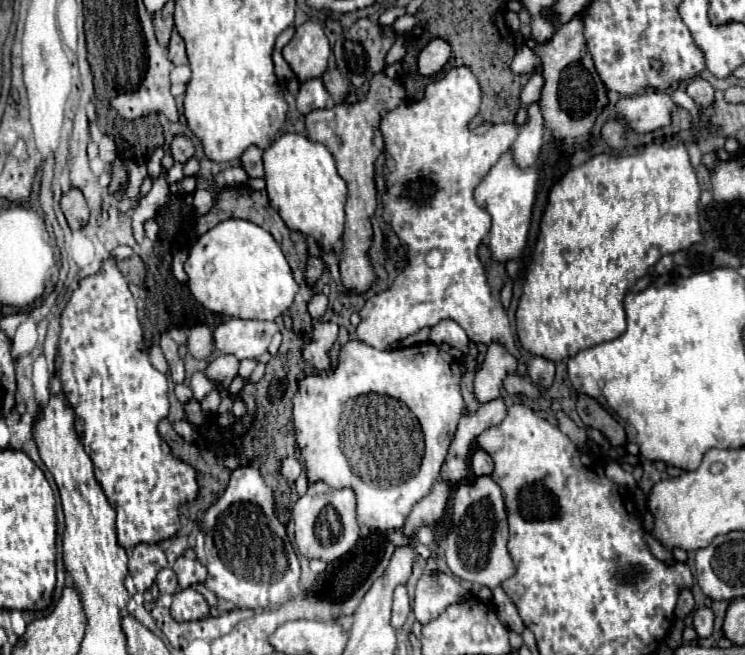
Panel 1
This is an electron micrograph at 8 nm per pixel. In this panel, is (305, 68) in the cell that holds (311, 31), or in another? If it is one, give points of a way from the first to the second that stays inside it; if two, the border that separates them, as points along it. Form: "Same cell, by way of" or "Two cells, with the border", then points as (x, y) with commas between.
Same cell, by way of (319, 44)

